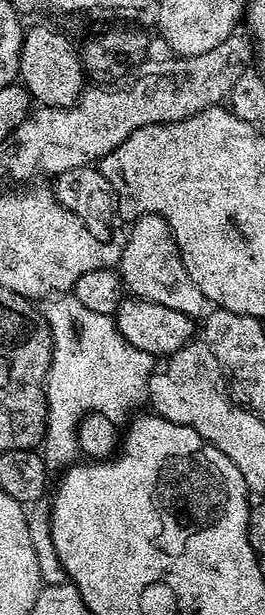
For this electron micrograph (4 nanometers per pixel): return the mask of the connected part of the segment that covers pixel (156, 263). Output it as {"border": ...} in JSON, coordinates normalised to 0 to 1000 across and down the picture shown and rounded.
{"border":[[[547,348],[502,356],[491,382],[475,393],[457,395],[460,420],[445,424],[442,437],[453,441],[460,463],[502,483],[574,488],[574,494],[619,494],[619,501],[653,501],[664,507],[694,507],[709,515],[747,520],[781,509],[785,493],[770,475],[740,468],[725,449],[709,449],[709,436],[694,436],[694,423],[672,408],[664,390],[634,371],[634,364],[600,348]]]}

